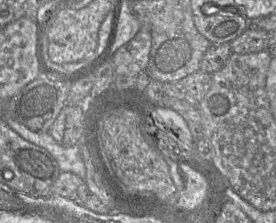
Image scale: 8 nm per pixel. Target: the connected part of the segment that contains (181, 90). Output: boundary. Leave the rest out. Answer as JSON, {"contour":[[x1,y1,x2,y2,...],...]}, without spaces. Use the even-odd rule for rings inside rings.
{"contour":[[199,69,180,80,163,82,163,92,166,96,186,100,191,105,199,107,211,87,211,80,211,74]]}

